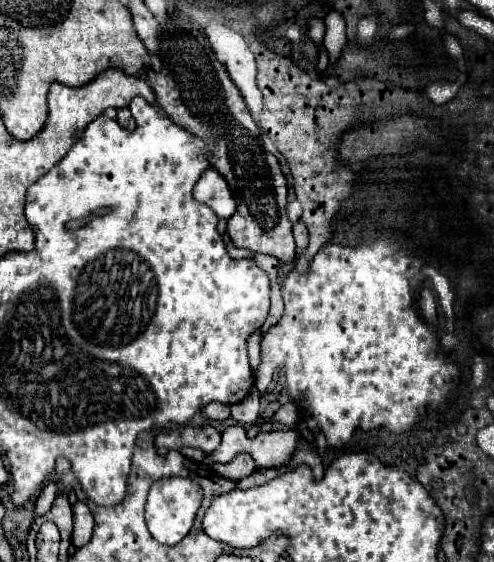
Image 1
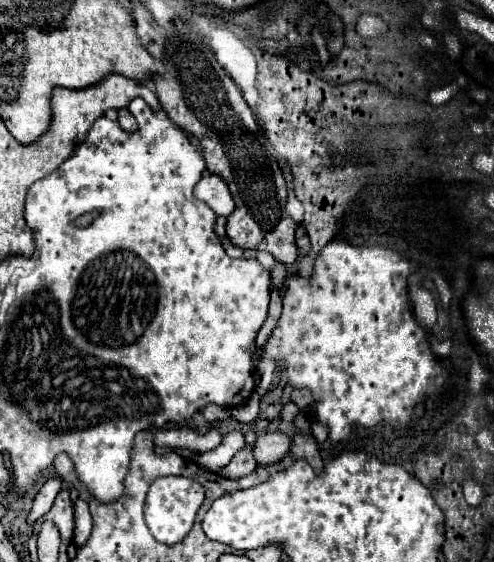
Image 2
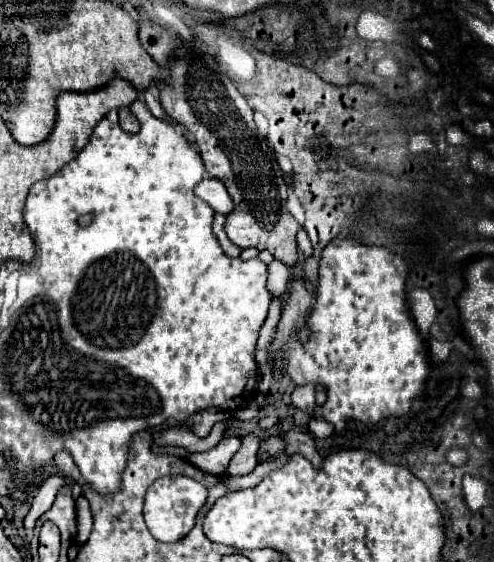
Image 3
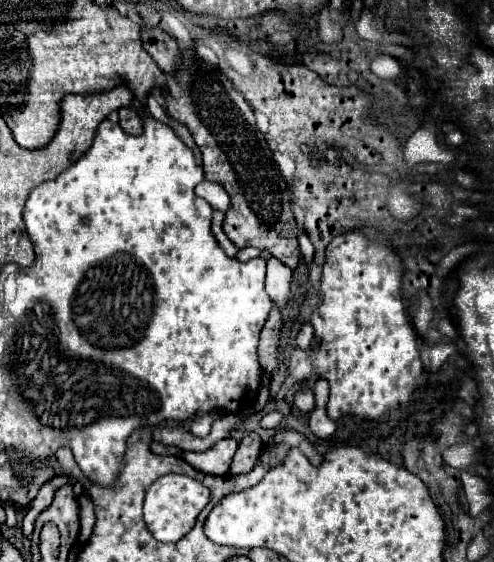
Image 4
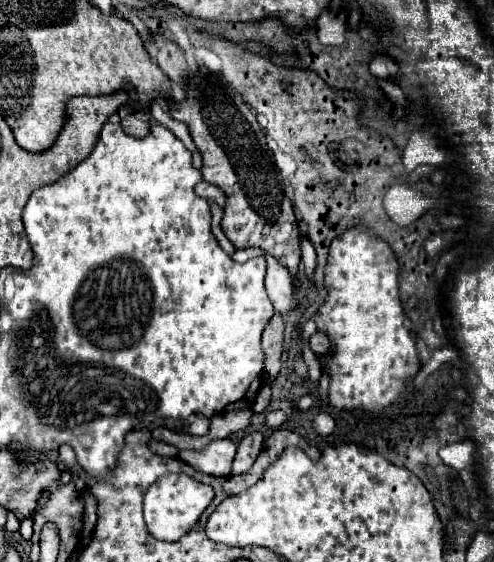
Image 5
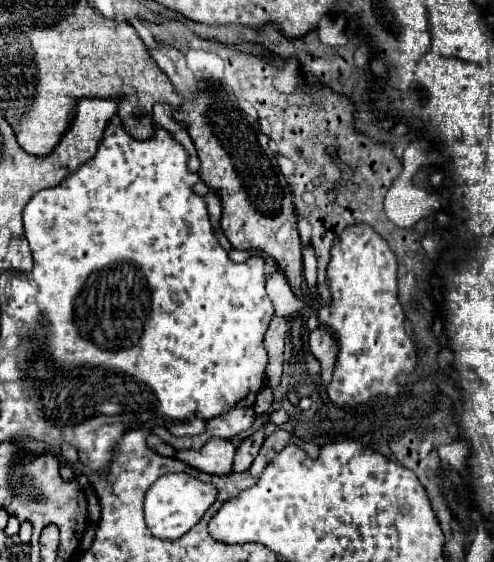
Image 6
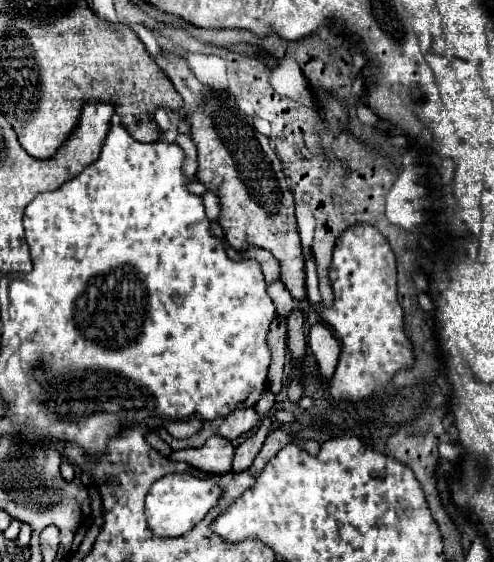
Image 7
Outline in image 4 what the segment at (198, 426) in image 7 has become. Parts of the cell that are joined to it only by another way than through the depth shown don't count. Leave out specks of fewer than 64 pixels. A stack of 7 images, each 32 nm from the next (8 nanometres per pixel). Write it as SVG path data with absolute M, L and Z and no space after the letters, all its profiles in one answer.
M210 412L210 414L202 414L202 418L194 420L194 424L190 426L190 432L196 434L196 436L206 436L210 432L210 426L214 424L214 420L220 418L220 414L216 412Z

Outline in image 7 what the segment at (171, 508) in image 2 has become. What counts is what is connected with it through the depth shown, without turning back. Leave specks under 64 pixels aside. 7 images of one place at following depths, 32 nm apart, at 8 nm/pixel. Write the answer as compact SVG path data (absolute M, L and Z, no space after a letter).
M166 474L152 484L145 498L144 512L150 530L156 536L178 538L196 526L204 514L216 504L220 498L220 486L212 480L200 480L192 474Z

